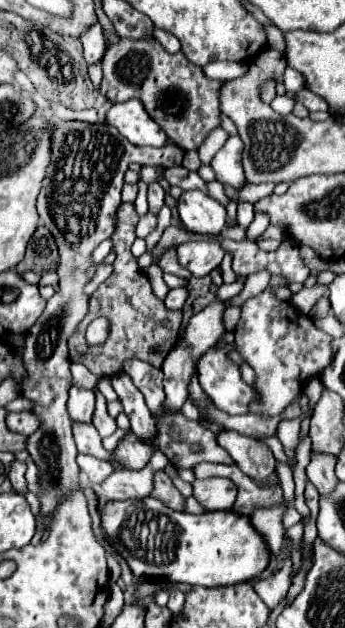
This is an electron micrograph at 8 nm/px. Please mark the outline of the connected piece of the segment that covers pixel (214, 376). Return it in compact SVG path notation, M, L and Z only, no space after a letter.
M218 341L216 345L212 345L212 349L202 353L198 359L198 381L200 381L200 387L204 389L204 393L208 393L208 397L214 401L214 405L218 409L230 415L250 414L250 403L258 401L258 393L254 391L254 387L244 383L244 379L240 375L240 365L228 357L230 351L236 351L236 343L222 345Z

